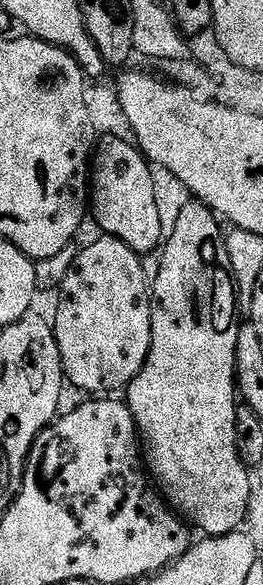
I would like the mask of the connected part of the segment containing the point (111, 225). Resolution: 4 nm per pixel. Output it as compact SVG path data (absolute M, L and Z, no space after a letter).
M117 136L98 139L91 158L92 221L94 218L106 235L119 239L142 256L148 256L153 249L156 251L163 242L161 206L157 203L152 172L148 159L134 143L129 144Z

